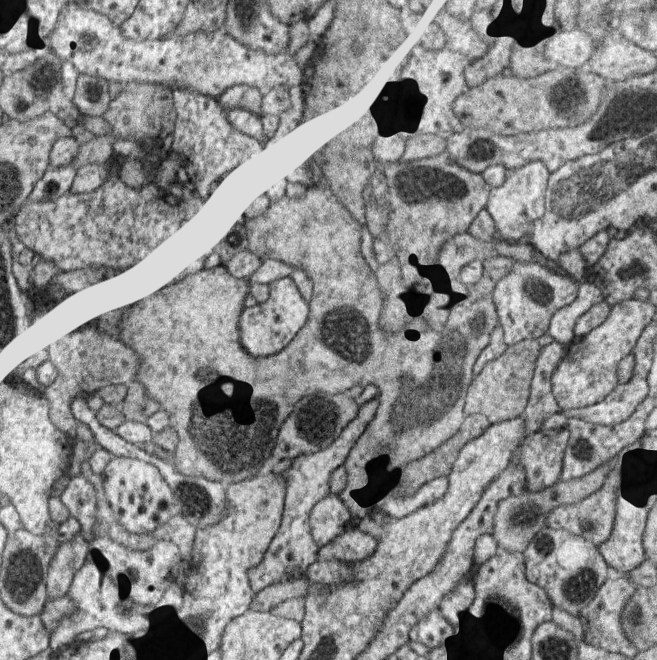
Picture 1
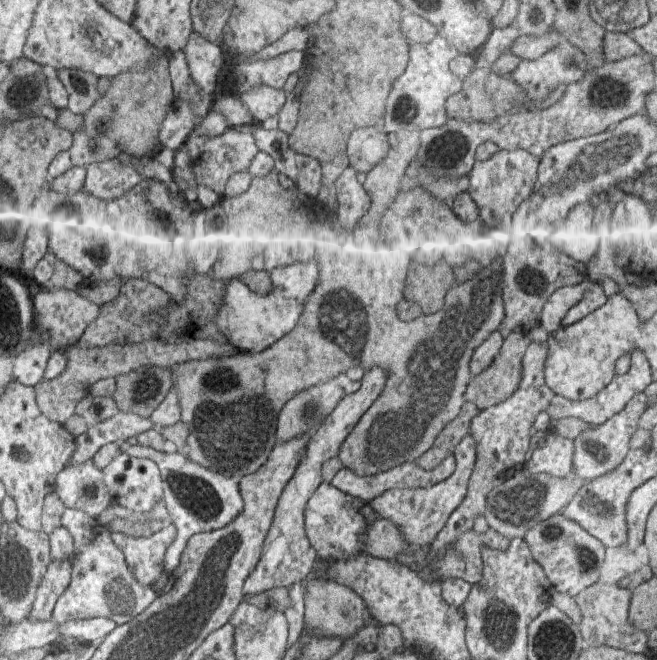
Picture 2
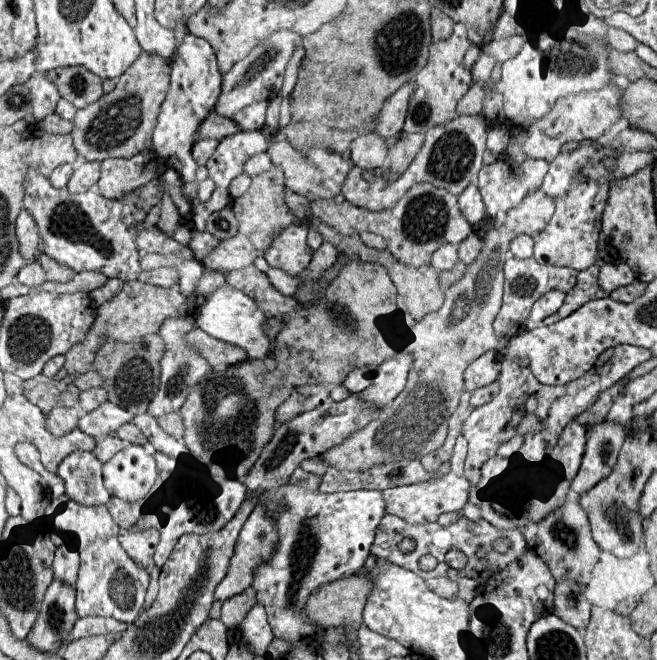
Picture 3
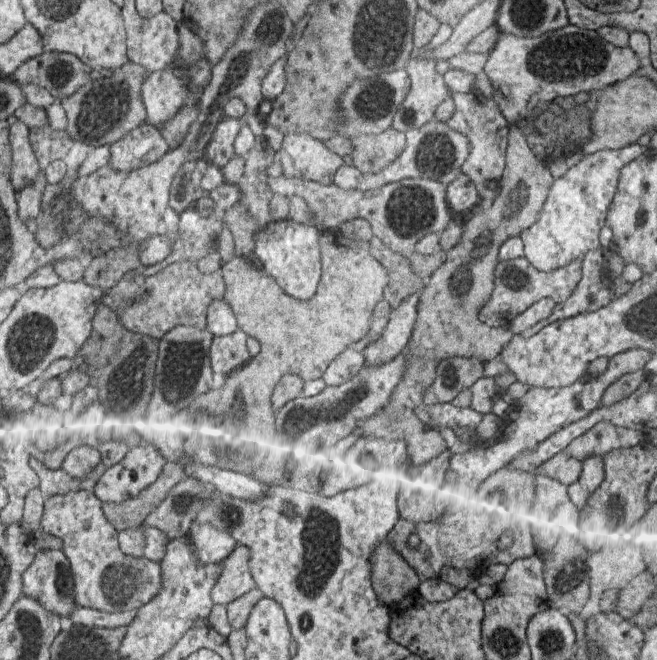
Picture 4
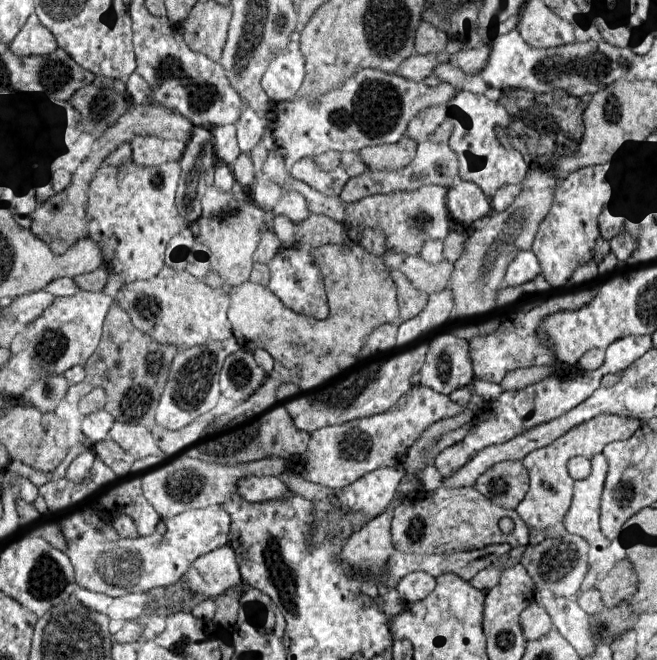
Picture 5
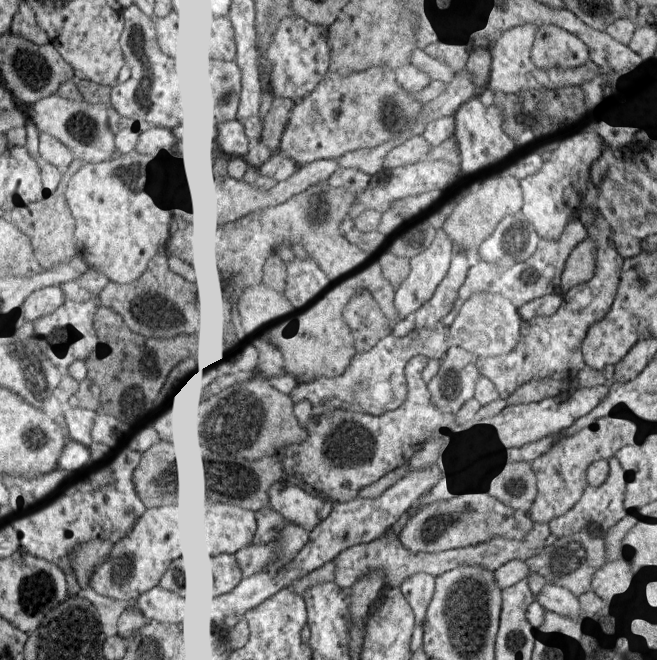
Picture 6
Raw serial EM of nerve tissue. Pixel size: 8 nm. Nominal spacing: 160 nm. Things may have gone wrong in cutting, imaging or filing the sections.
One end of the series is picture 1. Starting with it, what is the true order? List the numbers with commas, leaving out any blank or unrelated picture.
1, 2, 3, 4, 5, 6

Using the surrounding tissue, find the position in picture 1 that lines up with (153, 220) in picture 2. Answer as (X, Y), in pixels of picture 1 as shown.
(149, 206)

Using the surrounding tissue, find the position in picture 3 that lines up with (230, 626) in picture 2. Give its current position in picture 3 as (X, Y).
(217, 626)

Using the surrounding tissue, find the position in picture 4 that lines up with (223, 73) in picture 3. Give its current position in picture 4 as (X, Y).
(222, 58)

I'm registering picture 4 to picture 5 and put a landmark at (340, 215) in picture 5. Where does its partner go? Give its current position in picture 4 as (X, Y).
(329, 202)

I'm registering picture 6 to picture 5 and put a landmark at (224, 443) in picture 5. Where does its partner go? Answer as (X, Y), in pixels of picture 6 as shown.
(232, 440)

